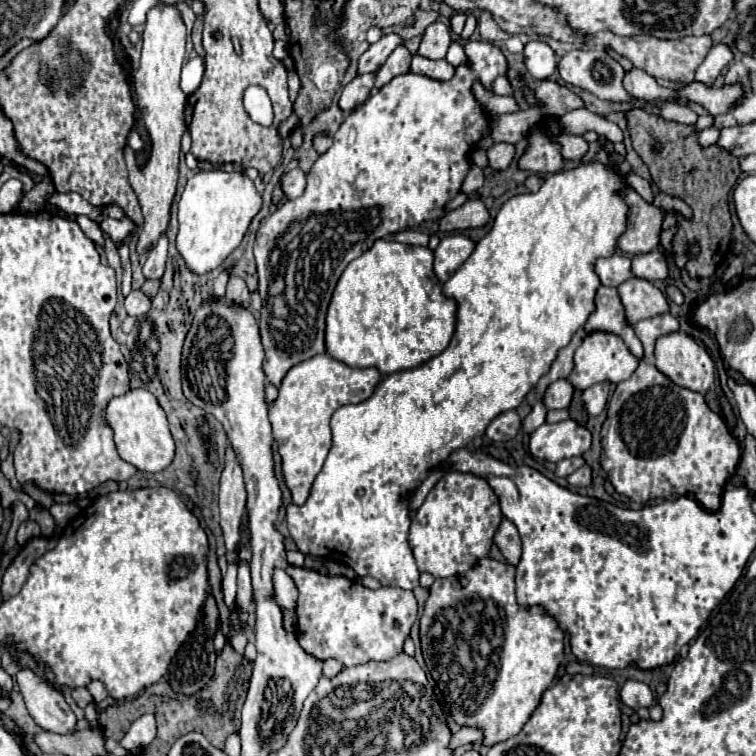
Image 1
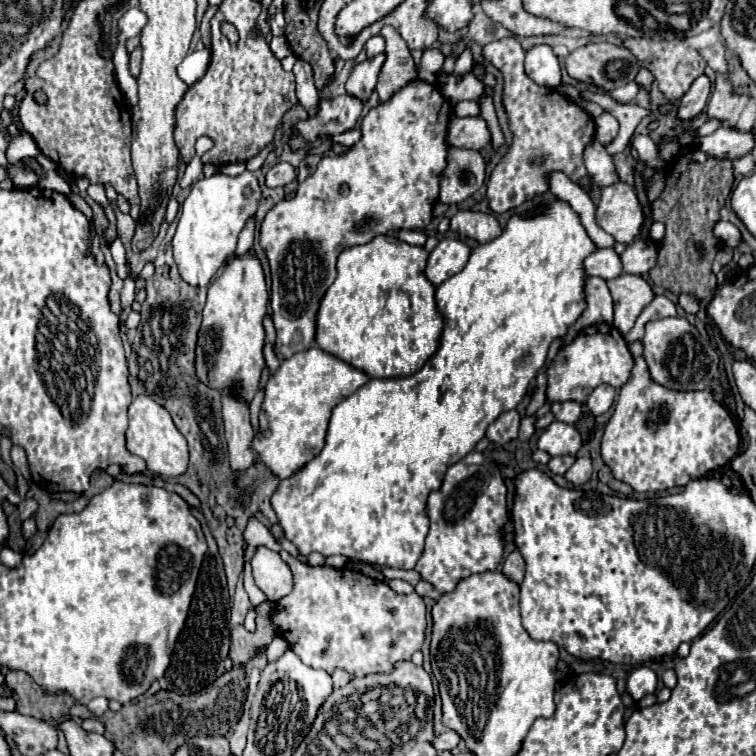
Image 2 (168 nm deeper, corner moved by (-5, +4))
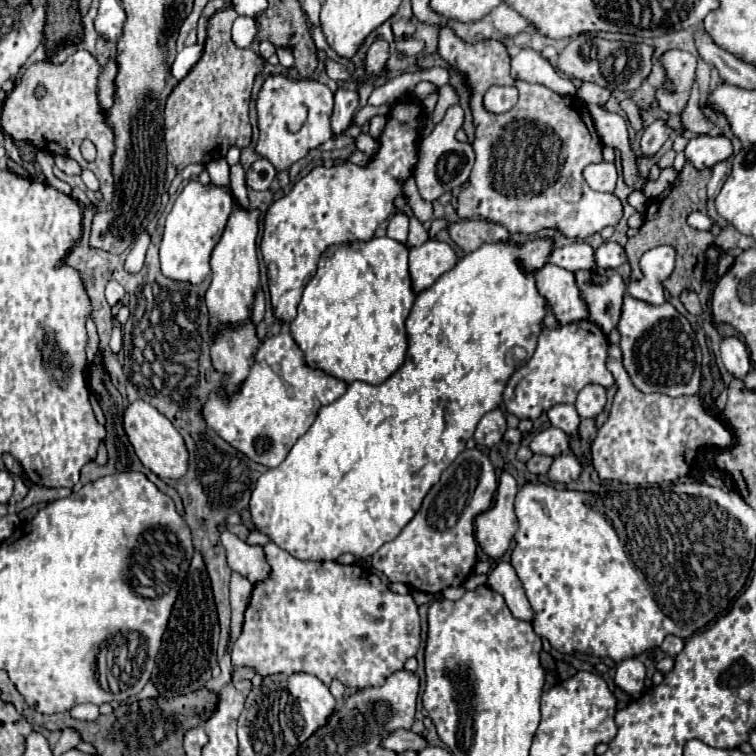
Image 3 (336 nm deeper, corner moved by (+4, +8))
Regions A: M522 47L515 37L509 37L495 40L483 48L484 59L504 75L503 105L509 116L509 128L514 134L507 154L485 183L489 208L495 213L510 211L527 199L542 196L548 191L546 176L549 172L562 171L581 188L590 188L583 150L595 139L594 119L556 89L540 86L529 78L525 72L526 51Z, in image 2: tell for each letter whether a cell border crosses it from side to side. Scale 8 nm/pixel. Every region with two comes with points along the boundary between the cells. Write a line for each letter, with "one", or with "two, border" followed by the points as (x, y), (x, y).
A: one

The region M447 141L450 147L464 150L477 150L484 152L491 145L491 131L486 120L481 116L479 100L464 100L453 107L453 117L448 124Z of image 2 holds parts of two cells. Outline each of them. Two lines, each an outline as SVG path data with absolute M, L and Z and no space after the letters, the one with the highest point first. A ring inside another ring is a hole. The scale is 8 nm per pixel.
M464 100L453 107L453 115L458 117L481 115L479 100Z
M453 115L448 124L447 141L450 147L484 152L491 145L491 131L483 116Z

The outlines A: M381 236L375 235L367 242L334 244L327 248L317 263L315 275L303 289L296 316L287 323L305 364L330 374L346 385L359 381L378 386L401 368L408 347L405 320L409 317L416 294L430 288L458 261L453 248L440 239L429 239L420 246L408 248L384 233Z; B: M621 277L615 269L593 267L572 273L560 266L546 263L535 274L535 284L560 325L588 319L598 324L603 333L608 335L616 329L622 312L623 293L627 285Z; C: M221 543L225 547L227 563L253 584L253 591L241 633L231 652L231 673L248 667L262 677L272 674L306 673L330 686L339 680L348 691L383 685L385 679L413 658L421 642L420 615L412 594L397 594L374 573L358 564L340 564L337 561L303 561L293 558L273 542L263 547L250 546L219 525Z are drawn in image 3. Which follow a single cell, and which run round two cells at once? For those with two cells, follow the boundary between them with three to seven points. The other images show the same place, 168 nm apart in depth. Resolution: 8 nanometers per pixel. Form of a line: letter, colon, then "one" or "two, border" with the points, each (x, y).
A: two, border (408, 248), (407, 269), (410, 285), (415, 295)
B: two, border (574, 273), (574, 283), (585, 305), (588, 318)
C: two, border (262, 547), (269, 571), (263, 579), (253, 585)

